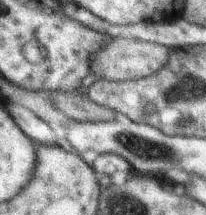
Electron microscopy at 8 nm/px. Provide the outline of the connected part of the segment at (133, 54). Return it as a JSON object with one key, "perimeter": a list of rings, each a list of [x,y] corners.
{"perimeter":[[[117,37],[100,49],[94,57],[92,73],[101,75],[100,81],[139,80],[158,73],[170,60],[172,48],[157,42]]]}

